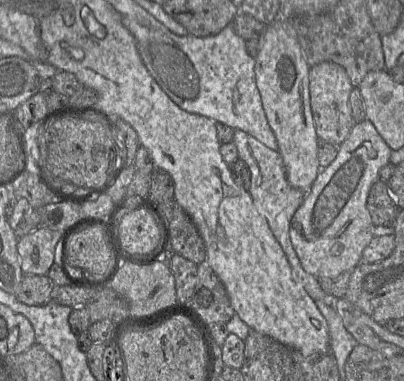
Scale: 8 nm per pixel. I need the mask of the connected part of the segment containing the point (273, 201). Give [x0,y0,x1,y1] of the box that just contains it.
[233,129,337,305]

